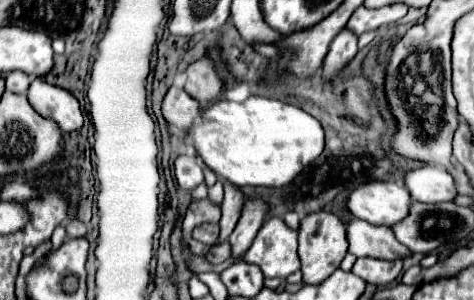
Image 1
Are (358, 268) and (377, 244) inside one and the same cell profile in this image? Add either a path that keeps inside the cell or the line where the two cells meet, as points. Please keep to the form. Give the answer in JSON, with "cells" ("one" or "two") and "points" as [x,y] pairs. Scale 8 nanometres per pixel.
{"cells":"two","points":[[357,258],[369,257],[392,261],[394,259],[403,259]]}

